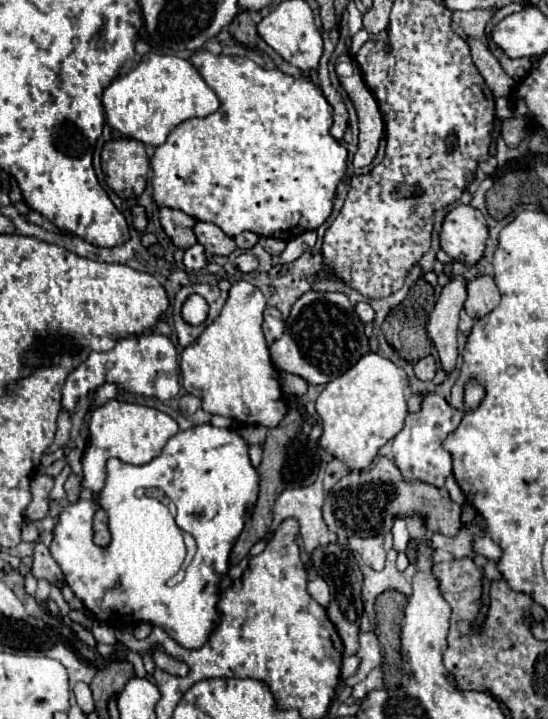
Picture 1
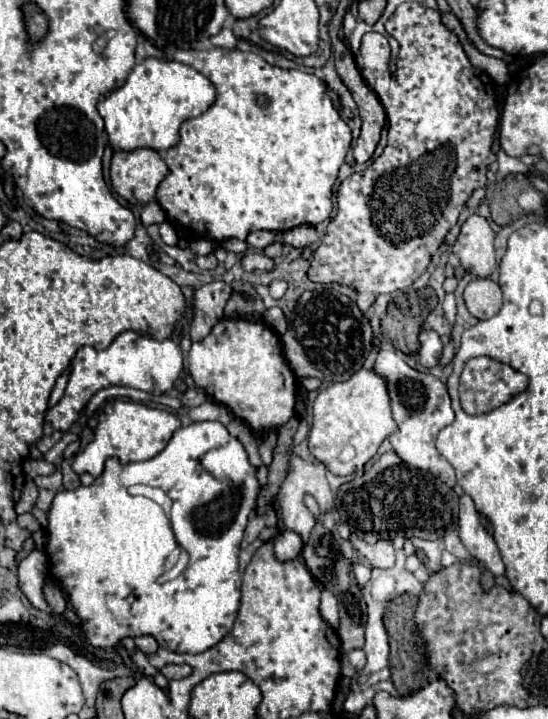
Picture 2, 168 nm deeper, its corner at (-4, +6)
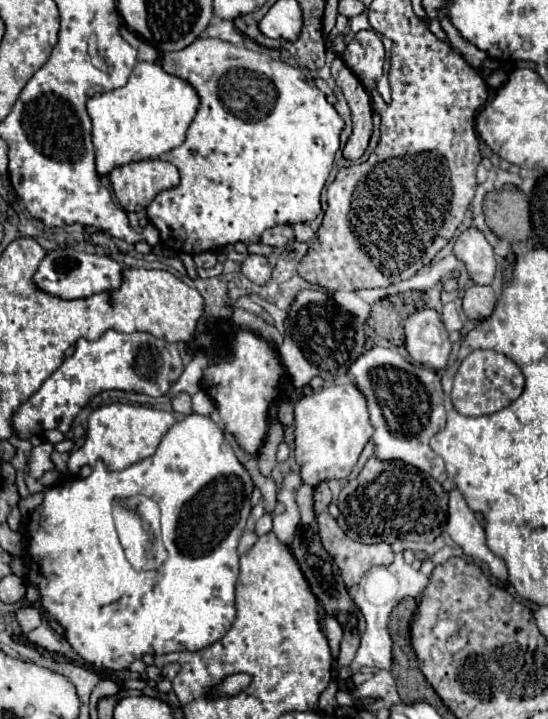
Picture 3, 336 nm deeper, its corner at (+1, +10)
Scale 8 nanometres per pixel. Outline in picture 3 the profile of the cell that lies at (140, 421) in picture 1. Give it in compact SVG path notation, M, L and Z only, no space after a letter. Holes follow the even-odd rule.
M109 404L101 406L91 412L89 416L89 428L85 444L71 452L71 458L67 462L67 472L71 476L77 476L81 466L89 464L93 466L97 460L103 460L105 466L110 470L124 470L131 464L151 456L165 432L175 424L173 414L149 408L149 406L135 406L135 404Z

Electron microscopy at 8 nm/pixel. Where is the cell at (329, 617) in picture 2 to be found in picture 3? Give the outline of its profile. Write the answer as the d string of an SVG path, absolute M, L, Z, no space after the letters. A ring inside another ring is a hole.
M325 616L323 626L325 626L325 634L327 634L327 640L329 640L329 648L333 652L333 658L337 658L343 630L341 630L341 626L339 626L339 622L335 618L327 618L327 616Z

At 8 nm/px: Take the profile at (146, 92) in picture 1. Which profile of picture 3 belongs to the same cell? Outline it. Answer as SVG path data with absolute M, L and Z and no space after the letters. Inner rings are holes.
M137 62L129 82L123 88L95 94L87 100L87 112L93 122L95 170L109 176L113 168L161 158L185 142L185 132L197 112L199 96L185 80L167 74L159 64Z

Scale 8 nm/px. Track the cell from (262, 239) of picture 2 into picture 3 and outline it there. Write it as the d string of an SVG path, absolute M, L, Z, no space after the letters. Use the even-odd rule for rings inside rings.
M273 226L261 234L261 244L269 246L287 246L295 238L291 226Z

